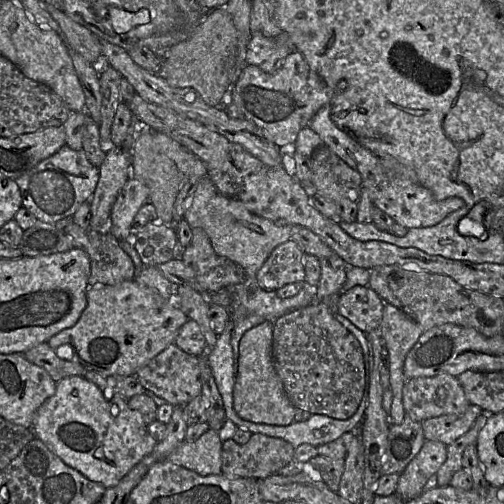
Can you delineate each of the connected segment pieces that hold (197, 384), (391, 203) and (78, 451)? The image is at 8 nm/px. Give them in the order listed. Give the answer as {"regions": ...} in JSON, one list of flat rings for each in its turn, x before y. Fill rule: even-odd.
{"regions":[[[175,343,170,344,152,358,135,375,146,390,153,392,173,406,185,406,201,395,200,359,182,351]],[[329,104,321,107,315,113,308,126,319,135,323,146,327,146,352,169,360,173,362,186,367,189,367,195,373,204,388,214,397,224,407,229,434,226,452,212,465,206,464,200,459,197,439,201,435,199,429,189,418,183,404,179,388,181,379,158,335,125,331,119]],[[84,376,66,377,57,382,55,393,37,410,33,432,67,465,105,488,114,487,157,444,141,413,131,409,127,400,120,395,106,399]]]}

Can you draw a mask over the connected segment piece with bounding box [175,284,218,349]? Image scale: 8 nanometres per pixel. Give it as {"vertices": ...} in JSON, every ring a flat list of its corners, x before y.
{"vertices":[[177,284,175,288,176,303,179,305,179,308,189,319,198,323,205,337,208,349,212,348,216,344,218,335,212,330,208,315,210,294,208,292,199,292,183,284]]}

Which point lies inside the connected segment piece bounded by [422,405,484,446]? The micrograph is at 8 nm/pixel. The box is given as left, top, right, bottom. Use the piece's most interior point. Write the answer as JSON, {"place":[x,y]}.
{"place":[446,429]}

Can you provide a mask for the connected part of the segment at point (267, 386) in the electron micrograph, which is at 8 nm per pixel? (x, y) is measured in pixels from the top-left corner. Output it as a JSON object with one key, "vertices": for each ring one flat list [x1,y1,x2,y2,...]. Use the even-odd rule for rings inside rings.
{"vertices":[[264,321,241,337,238,346,238,370,233,388,233,408,247,421,285,426,294,422,297,408,287,397,272,359,272,323]]}

